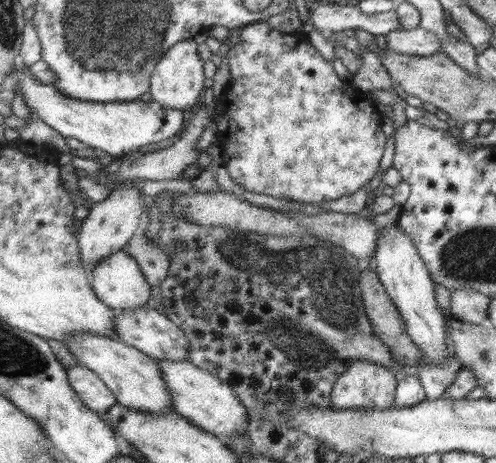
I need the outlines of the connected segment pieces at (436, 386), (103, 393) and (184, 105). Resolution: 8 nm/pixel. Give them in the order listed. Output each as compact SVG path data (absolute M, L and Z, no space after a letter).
M455 355L449 357L444 365L419 365L417 378L423 387L424 398L435 400L443 396L461 365L460 358Z
M79 364L67 369L71 386L91 410L107 413L116 403L114 391L94 370Z
M192 40L177 42L173 48L167 50L163 59L155 66L150 80L151 100L164 107L184 112L197 102L201 90L203 90L203 70L201 70L201 60L197 58L195 42Z

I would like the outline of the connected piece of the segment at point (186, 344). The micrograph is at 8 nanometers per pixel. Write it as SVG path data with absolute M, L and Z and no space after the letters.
M139 307L138 309L117 312L116 338L159 361L190 361L188 352L191 343L186 332L183 332L167 315L151 308Z

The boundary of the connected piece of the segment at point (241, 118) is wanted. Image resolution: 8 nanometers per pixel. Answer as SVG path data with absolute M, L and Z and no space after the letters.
M255 22L245 25L238 30L239 42L233 47L226 46L220 54L225 54L227 59L231 78L227 83L226 89L221 97L216 98L215 117L213 123L216 129L217 145L221 147L221 158L223 166L229 178L241 186L243 190L255 192L255 194L267 194L273 198L285 200L294 200L298 203L307 202L307 204L318 205L330 200L337 200L342 196L349 196L358 191L373 177L378 170L379 159L383 152L386 136L381 132L382 118L376 113L373 102L364 98L364 93L356 89L349 81L343 81L332 69L331 63L325 61L311 46L307 40L299 40L290 34L283 34L266 23Z

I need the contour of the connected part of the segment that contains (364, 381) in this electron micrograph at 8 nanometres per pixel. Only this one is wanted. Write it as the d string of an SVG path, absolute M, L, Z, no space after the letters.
M352 362L336 379L331 387L329 402L337 409L385 410L394 406L395 375L379 363Z

